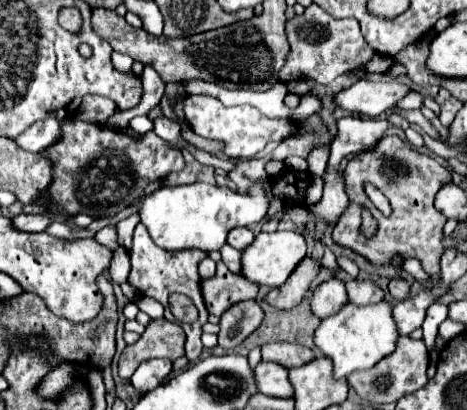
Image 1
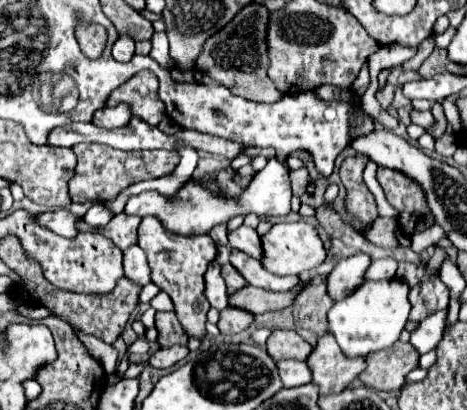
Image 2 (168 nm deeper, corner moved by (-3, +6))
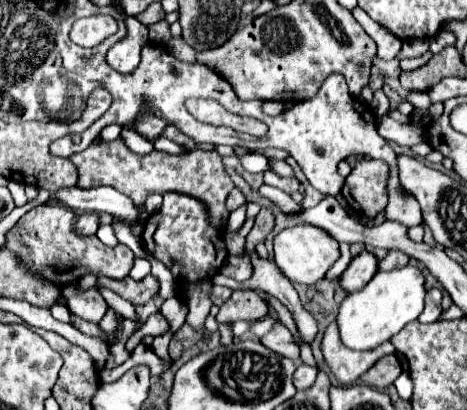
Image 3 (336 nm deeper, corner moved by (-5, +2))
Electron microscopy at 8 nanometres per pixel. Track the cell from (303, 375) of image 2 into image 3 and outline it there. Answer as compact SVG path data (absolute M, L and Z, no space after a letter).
M300 364L300 366L296 368L294 376L292 376L292 382L296 384L296 388L298 388L298 390L306 390L308 386L312 386L312 384L314 384L316 374L318 374L318 370L316 370L316 368L306 366L306 364Z

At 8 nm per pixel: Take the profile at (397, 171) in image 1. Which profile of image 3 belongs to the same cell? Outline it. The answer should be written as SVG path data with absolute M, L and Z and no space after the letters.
M358 160L346 176L342 196L362 216L376 216L386 206L388 166L380 160Z

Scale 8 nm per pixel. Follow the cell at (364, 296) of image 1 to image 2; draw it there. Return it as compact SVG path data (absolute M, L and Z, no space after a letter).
M380 258L380 260L372 260L366 278L368 280L392 280L396 276L396 268L398 262L394 258Z

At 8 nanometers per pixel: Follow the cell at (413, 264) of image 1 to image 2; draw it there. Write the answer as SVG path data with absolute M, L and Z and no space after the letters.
M432 226L432 228L426 228L426 230L414 232L414 236L412 236L412 246L410 246L410 248L412 248L414 252L422 252L422 250L426 250L428 246L436 244L440 238L444 238L442 228Z

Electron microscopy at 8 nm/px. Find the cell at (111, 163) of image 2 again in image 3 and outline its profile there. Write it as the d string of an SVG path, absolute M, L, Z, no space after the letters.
M120 138L114 140L114 142L102 142L102 144L90 144L84 152L80 154L74 154L70 156L70 160L76 164L78 168L78 188L96 188L96 186L112 186L116 190L120 190L122 194L130 196L144 212L144 200L148 194L152 192L180 192L180 194L186 194L186 196L192 196L196 200L200 200L206 208L208 208L208 222L214 224L214 228L224 228L228 220L228 210L226 210L226 198L228 194L232 192L234 184L230 180L230 176L224 172L224 166L222 166L222 158L218 152L204 152L204 150L190 150L182 156L172 156L172 154L166 154L166 152L158 152L154 150L152 154L148 156L138 156L134 152L130 152L122 142Z

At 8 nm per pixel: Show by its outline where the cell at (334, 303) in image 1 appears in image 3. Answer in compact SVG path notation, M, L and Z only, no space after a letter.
M360 252L350 264L348 268L342 272L340 276L340 286L346 290L346 292L354 292L354 290L360 290L368 284L368 280L376 274L378 270L378 262L376 262L376 256L370 254L370 252Z

